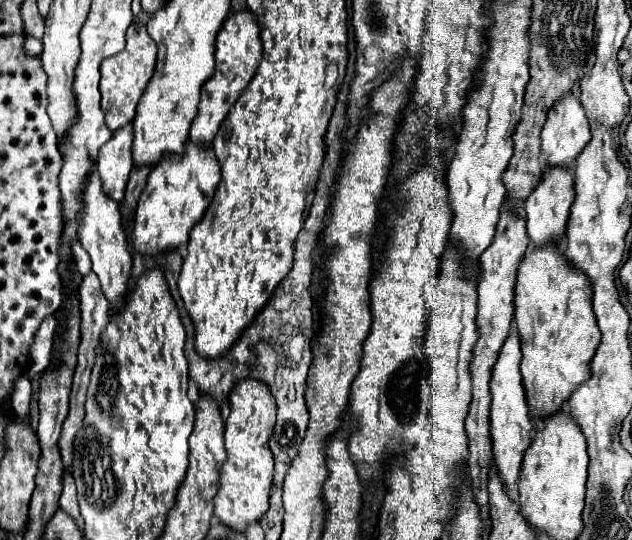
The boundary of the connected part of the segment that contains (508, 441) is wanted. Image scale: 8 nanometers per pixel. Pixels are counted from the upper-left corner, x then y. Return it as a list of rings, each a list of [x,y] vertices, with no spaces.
[[[516,324],[510,328],[510,336],[500,348],[500,356],[492,370],[490,380],[490,392],[492,392],[492,410],[490,410],[490,436],[492,436],[492,454],[494,464],[498,470],[500,480],[504,482],[506,490],[516,490],[518,484],[518,470],[522,462],[524,450],[530,446],[530,432],[532,432],[532,418],[530,418],[530,406],[520,374],[520,336]]]

